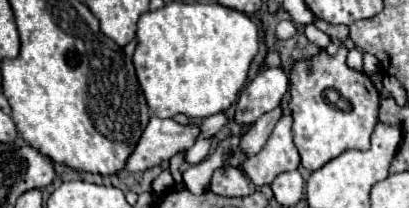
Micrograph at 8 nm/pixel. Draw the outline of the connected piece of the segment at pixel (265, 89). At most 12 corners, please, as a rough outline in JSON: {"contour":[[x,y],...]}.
{"contour":[[282,67],[256,75],[236,101],[246,127],[272,111],[288,91]]}

